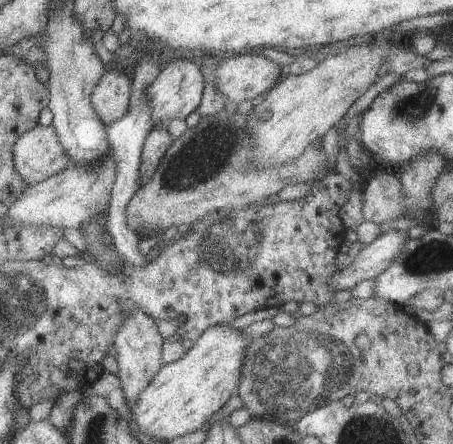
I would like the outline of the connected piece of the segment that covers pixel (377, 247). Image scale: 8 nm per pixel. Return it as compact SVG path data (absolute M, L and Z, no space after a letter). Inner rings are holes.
M389 229L381 233L372 243L364 245L350 265L336 270L330 277L333 290L353 288L362 280L374 279L383 272L390 262L400 253L402 246L409 240L406 231Z

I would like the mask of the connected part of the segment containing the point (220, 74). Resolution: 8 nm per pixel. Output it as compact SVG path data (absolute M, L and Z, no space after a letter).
M259 52L226 56L215 71L216 89L224 94L226 100L229 99L235 103L251 100L277 84L283 75L280 68L280 65L260 55Z

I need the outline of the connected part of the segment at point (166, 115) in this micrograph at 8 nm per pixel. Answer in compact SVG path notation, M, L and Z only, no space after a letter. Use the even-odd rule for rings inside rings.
M167 57L160 75L148 86L146 93L151 103L151 118L154 127L160 126L159 122L165 119L184 119L191 111L195 111L202 99L204 78L199 71L198 62L193 58Z

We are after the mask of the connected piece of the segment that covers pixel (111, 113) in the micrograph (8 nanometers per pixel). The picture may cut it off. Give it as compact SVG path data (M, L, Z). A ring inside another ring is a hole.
M104 72L90 94L90 103L103 126L119 120L128 107L130 79L122 72Z

